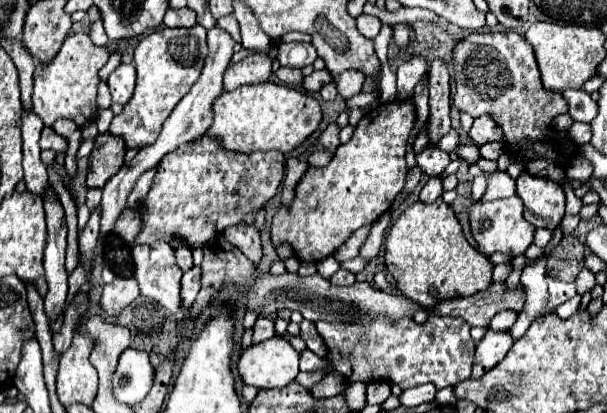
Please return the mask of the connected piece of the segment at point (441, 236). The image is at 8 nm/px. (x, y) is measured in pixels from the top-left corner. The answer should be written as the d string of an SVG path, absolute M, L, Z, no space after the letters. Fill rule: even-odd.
M443 197L431 205L415 201L401 213L385 239L385 263L397 281L397 289L421 305L437 305L443 299L485 291L491 285L493 271L491 261L469 245L453 207Z

